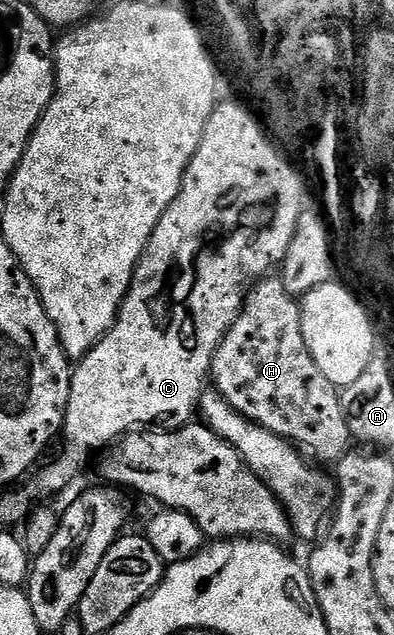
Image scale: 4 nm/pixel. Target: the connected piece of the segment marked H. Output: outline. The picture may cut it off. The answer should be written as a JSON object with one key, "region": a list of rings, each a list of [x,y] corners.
{"region":[[[265,277],[255,282],[247,294],[242,311],[214,357],[212,386],[233,410],[260,428],[291,442],[298,453],[311,463],[337,464],[351,449],[350,422],[346,418],[339,387],[334,386],[320,368],[316,368],[316,360],[312,360],[312,352],[308,352],[308,344],[304,340],[302,307],[288,293],[281,277]]]}

